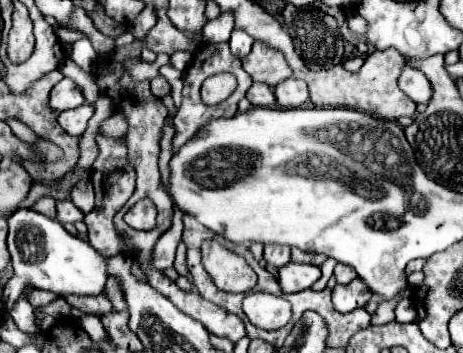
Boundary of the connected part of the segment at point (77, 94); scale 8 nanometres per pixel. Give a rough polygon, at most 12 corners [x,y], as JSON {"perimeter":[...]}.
{"perimeter":[[69,78],[51,90],[51,108],[57,112],[83,102],[79,86]]}

